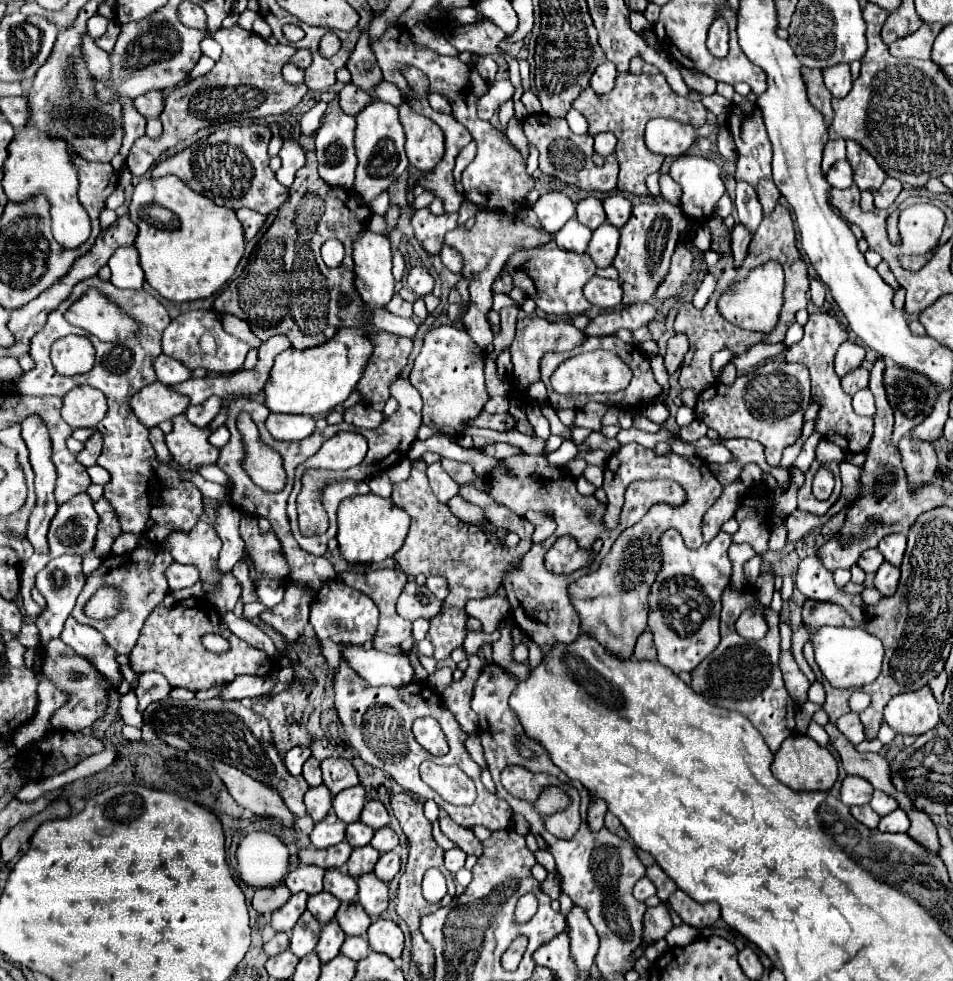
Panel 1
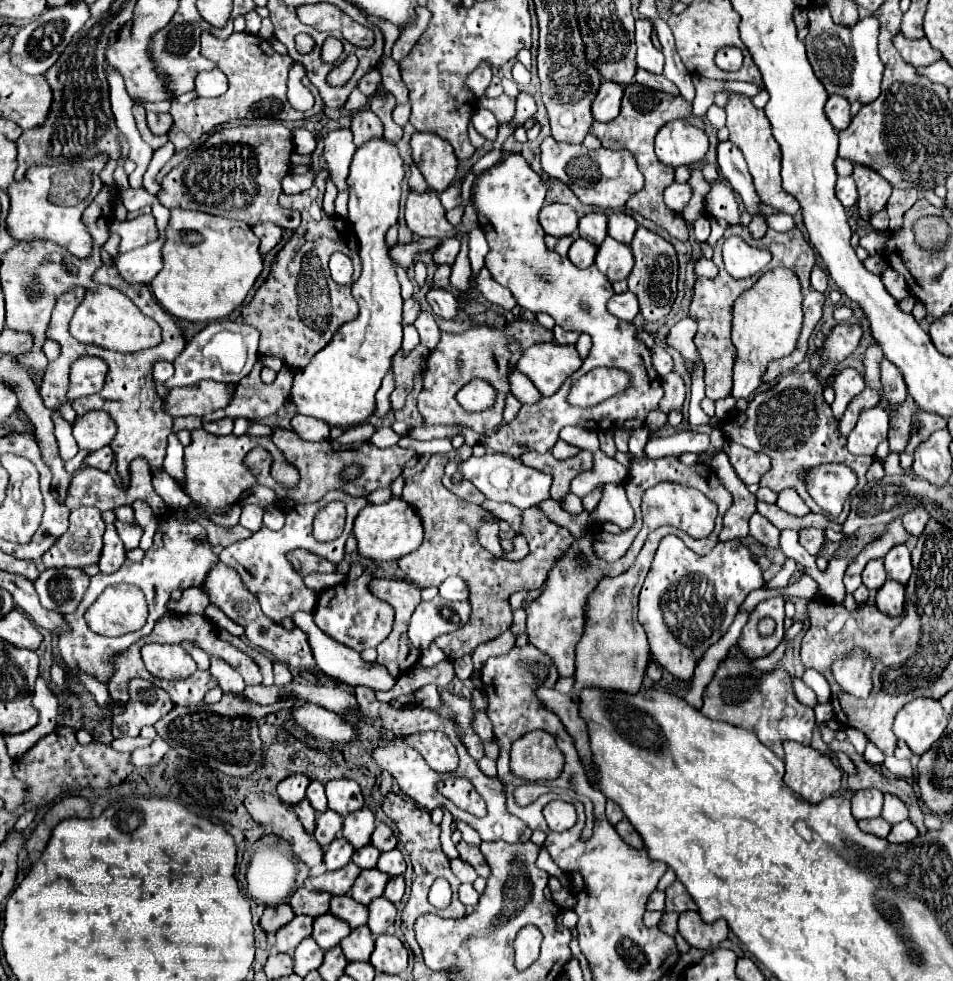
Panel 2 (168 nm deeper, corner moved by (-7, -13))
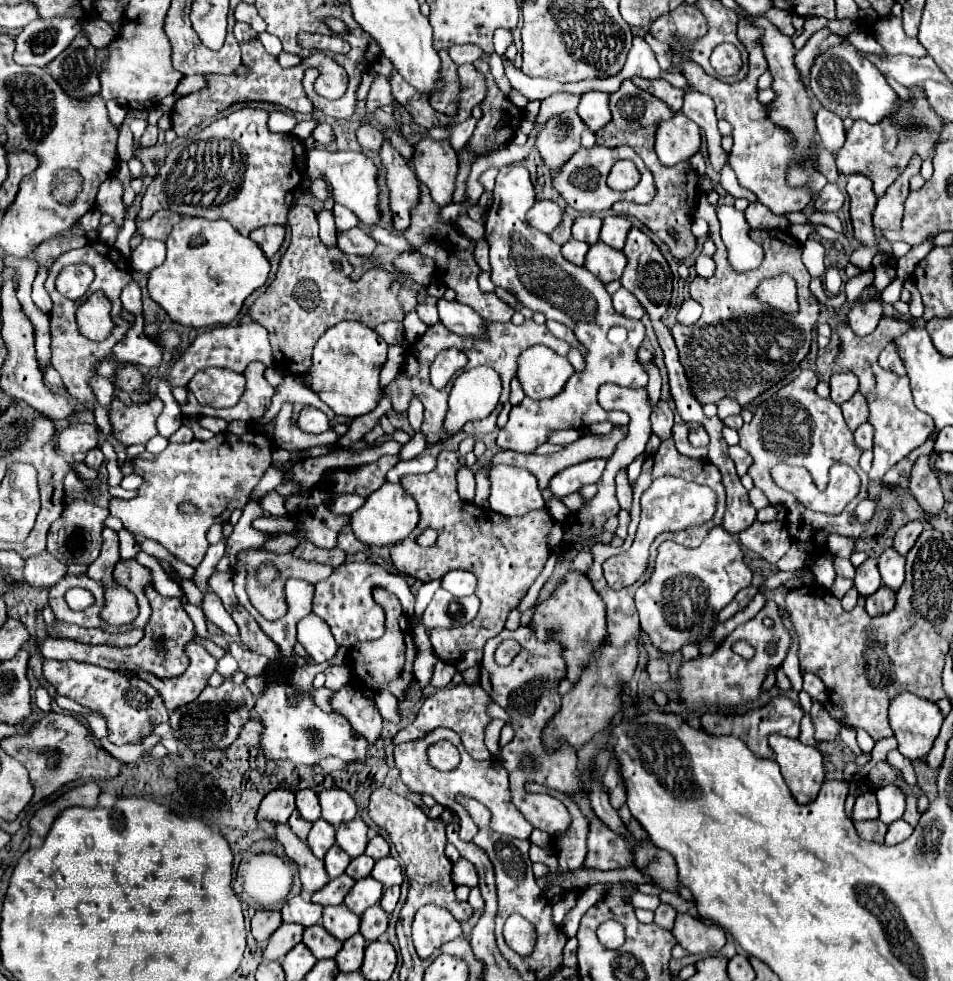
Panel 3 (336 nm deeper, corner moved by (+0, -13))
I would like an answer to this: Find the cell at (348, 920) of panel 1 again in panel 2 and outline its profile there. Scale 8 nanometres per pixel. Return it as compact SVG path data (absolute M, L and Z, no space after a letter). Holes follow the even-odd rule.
M357 926L341 942L341 948L343 948L349 962L369 960L371 952L373 952L373 946L375 946L375 938L373 938L373 934L371 934L371 930L367 926Z

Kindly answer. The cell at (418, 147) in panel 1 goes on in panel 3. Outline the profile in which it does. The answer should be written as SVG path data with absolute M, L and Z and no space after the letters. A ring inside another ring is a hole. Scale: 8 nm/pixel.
M422 138L418 144L414 144L414 172L416 178L430 188L432 200L440 208L452 204L458 156L448 140L436 142L432 138Z

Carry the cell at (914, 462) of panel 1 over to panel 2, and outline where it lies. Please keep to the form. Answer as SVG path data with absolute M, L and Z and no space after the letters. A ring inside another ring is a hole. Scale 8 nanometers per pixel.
M917 506L915 510L909 510L909 512L903 516L903 526L905 526L905 530L907 530L913 538L917 538L917 536L923 532L927 520L929 520L929 514L927 514L925 506Z

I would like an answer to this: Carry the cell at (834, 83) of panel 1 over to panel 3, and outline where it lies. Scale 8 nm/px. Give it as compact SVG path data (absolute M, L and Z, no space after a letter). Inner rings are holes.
M820 108L816 112L816 126L818 126L818 138L820 144L830 152L830 154L838 154L840 146L844 146L844 126L840 122L840 118L836 118L834 112Z

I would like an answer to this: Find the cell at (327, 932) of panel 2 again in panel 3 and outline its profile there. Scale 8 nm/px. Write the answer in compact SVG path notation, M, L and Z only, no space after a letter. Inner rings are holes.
M316 924L304 930L304 940L302 940L310 952L318 958L318 960L328 960L328 958L336 958L336 954L340 952L342 942L336 940L332 934L328 934L324 930L324 926Z

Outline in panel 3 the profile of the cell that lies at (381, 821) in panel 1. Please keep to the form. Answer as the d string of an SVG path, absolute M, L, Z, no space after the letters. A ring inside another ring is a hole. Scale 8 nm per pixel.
M374 836L370 842L368 842L368 848L366 848L366 854L374 860L380 860L384 856L388 856L388 842L382 838L382 836Z

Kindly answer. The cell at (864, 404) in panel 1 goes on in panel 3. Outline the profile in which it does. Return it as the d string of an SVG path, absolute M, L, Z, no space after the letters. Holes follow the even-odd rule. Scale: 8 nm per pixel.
M864 422L856 432L854 432L854 438L856 438L856 444L862 448L862 450L868 450L872 448L872 438L874 438L874 430L868 422Z

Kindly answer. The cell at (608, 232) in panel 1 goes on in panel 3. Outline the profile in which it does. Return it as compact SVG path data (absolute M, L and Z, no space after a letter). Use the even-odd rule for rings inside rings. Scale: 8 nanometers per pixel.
M596 242L588 250L584 266L596 278L600 278L604 284L608 284L612 280L620 280L620 276L624 272L624 266L626 266L626 256L624 256L622 250L606 246L604 242Z

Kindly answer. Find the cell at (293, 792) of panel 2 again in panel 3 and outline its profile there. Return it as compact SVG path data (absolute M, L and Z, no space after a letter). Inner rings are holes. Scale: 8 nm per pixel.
M272 790L258 808L258 822L274 822L284 824L288 822L290 814L294 812L294 792L292 790Z

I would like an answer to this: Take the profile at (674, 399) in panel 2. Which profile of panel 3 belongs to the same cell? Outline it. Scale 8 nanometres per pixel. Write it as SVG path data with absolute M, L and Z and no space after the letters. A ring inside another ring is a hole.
M660 400L652 412L652 434L656 434L660 440L672 438L672 426L674 426L674 412L668 406L668 402Z

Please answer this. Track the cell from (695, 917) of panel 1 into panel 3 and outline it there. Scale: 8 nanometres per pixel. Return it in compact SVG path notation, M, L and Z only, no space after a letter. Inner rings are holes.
M688 914L676 916L672 934L674 934L676 942L682 948L686 948L690 954L716 956L722 950L722 946L726 944L726 934L720 926L716 926L716 924L706 926Z

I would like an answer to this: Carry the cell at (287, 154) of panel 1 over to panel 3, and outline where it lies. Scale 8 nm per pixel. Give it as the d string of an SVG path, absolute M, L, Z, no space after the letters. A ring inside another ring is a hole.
M274 110L270 112L270 118L268 118L268 126L272 130L284 130L284 132L290 132L294 126L296 126L296 116L288 110Z

